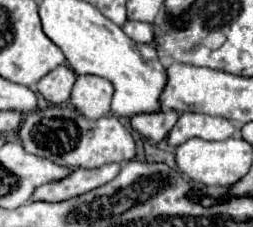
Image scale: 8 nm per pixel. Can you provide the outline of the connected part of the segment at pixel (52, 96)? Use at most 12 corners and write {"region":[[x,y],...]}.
{"region":[[61,64],[37,82],[51,104],[69,100],[75,72]]}

